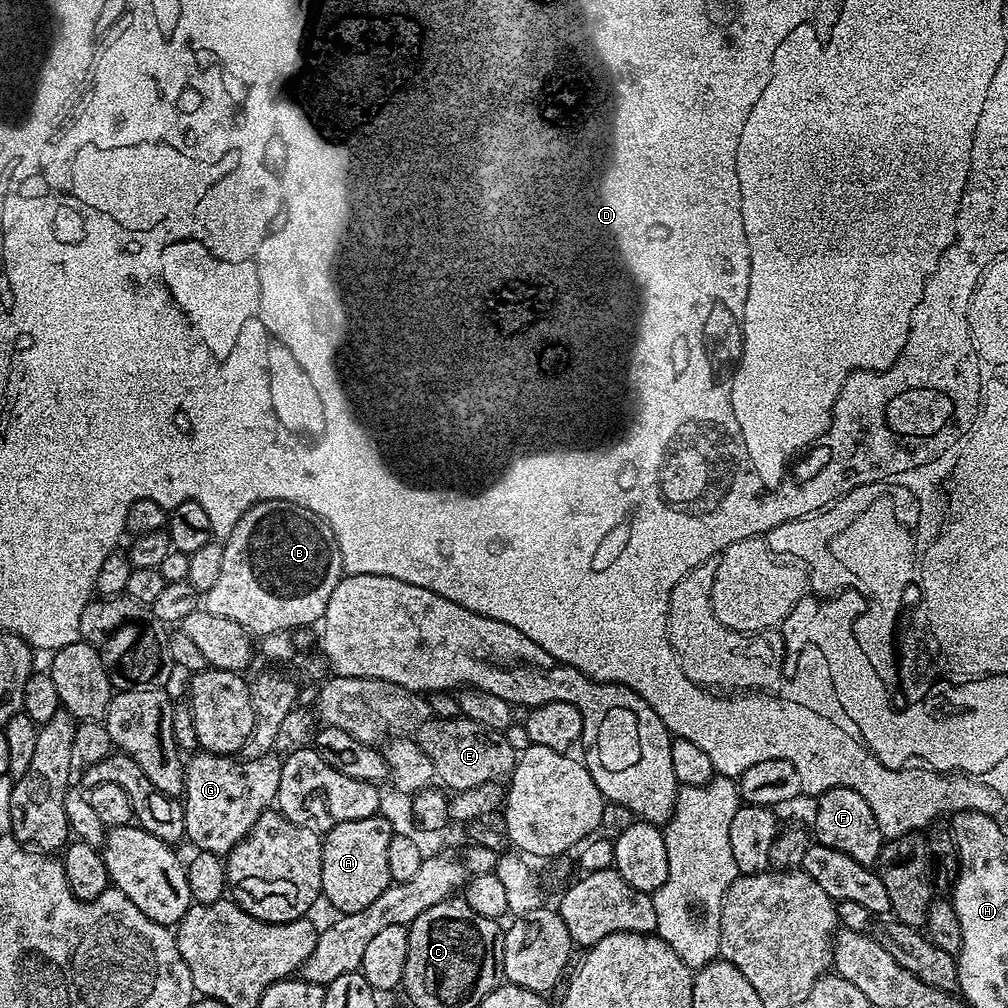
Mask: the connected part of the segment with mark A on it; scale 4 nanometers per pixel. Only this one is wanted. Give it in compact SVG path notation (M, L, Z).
M377 814L354 822L342 822L323 837L320 891L323 899L328 899L337 908L337 913L366 910L366 906L370 906L370 902L374 902L374 898L378 898L378 894L393 883L388 853L393 835L391 822L384 814Z

